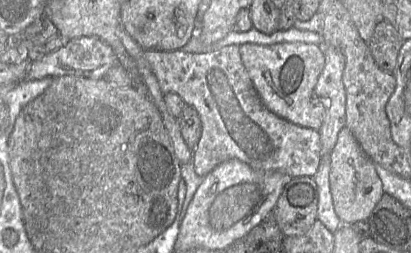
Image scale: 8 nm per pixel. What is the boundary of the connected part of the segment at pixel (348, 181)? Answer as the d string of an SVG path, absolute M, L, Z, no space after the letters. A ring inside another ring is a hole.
M343 127L330 153L330 192L335 213L342 224L367 220L383 195L383 185L374 163L362 150L349 128Z

